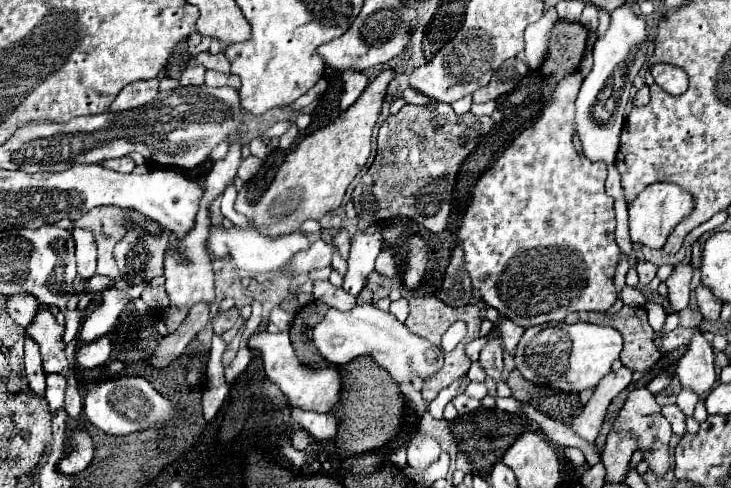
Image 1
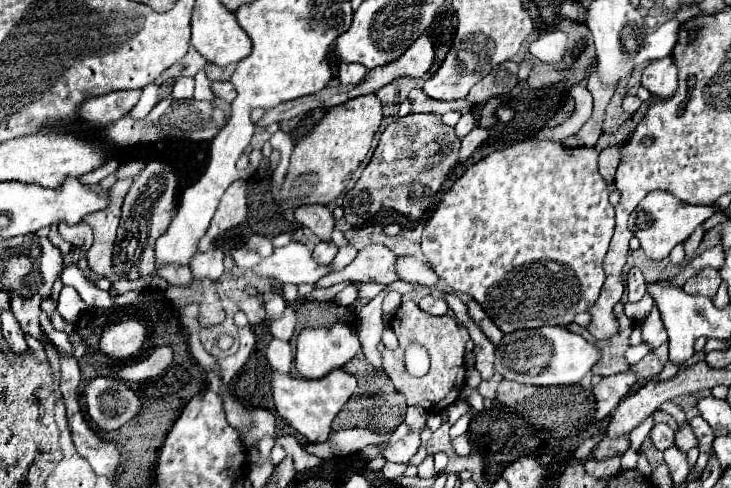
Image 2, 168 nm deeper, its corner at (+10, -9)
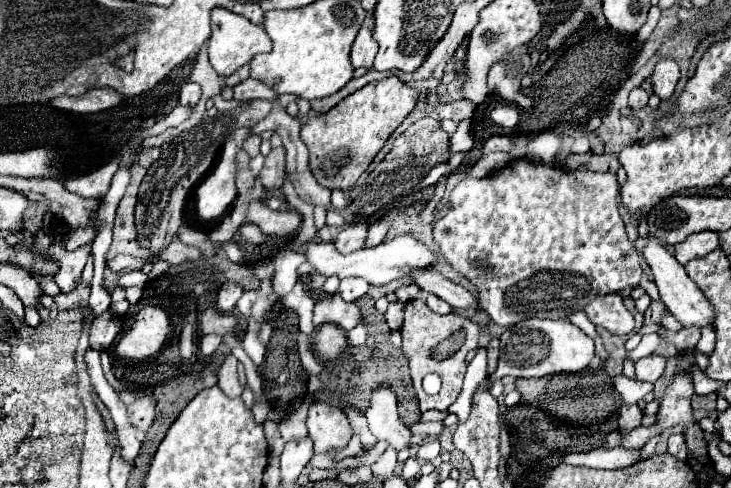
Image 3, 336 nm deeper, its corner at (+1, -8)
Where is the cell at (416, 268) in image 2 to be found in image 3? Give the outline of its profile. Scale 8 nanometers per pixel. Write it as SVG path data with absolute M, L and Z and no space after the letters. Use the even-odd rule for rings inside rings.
M493 338L487 346L487 372L493 374L497 368L497 356L499 356L499 340Z

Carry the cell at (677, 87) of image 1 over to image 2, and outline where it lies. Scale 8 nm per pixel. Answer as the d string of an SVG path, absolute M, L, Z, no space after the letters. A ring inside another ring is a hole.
M672 57L652 61L642 71L642 87L660 99L668 99L678 91L678 75Z

